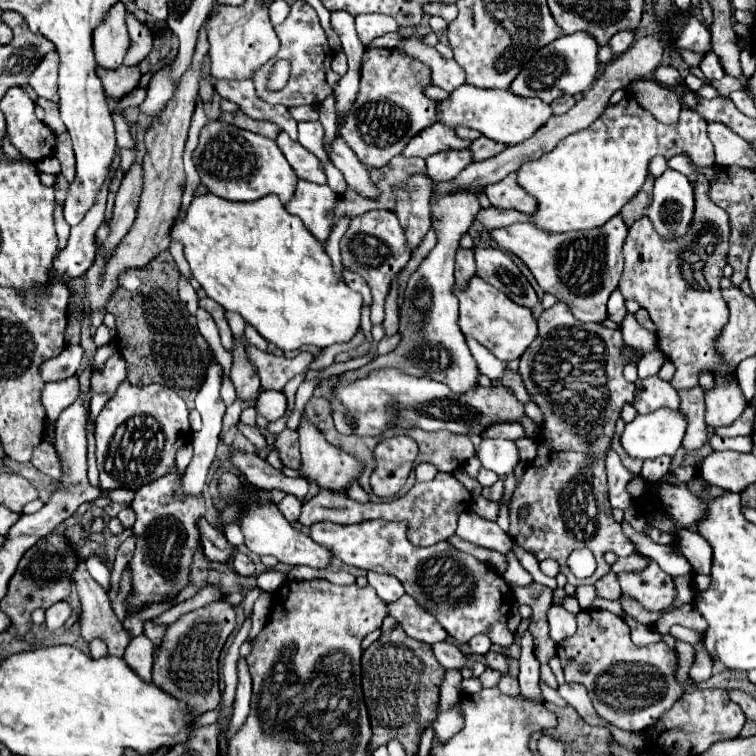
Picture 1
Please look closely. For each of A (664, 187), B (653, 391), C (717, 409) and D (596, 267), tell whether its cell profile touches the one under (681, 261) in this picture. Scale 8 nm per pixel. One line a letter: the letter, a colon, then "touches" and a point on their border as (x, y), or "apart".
A: touches (686, 229)
B: touches (674, 387)
C: touches (726, 378)
D: touches (623, 258)

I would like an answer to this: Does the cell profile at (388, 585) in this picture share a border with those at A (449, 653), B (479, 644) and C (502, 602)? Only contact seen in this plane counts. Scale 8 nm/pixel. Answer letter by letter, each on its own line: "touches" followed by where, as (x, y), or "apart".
A: apart
B: apart
C: touches (391, 575)

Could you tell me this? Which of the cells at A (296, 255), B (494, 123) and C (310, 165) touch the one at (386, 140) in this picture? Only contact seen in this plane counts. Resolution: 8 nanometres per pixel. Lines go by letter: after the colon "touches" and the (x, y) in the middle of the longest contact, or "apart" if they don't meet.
A: apart
B: touches (436, 112)
C: apart

